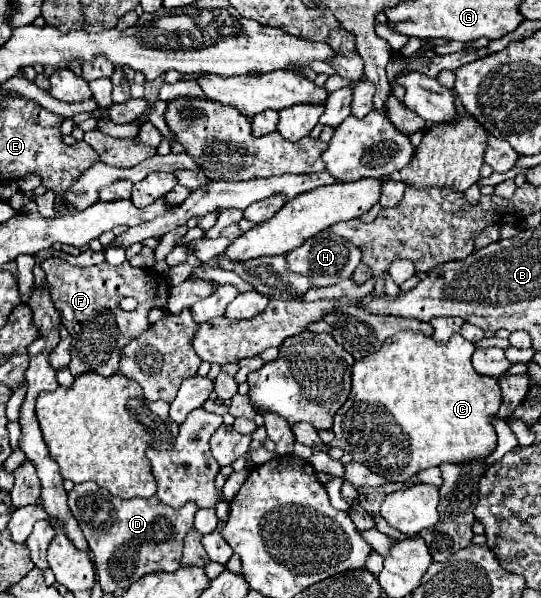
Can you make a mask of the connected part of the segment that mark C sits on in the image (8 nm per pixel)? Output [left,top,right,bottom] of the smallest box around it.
[331,331,501,481]

